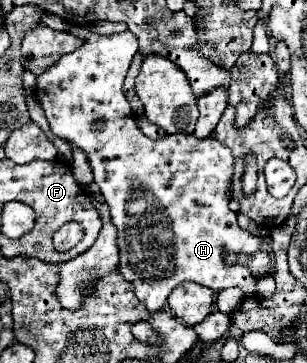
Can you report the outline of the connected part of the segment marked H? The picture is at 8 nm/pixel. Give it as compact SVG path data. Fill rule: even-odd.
M76 26L76 36L82 36L84 44L76 48L76 52L64 54L60 58L62 64L56 62L56 66L36 78L36 96L46 112L52 132L82 148L90 160L94 182L110 206L110 216L118 230L118 272L134 286L136 298L144 302L150 314L154 314L164 308L170 292L186 280L208 286L214 292L238 286L246 296L256 294L256 280L252 278L248 264L228 264L226 254L252 256L254 252L268 248L272 236L256 236L242 230L236 222L236 212L228 208L230 178L234 174L232 150L216 138L198 140L194 134L170 134L160 140L144 136L136 126L136 117L122 92L124 76L138 52L136 36L130 30L102 36L88 26ZM96 118L106 120L104 128L92 130Z

